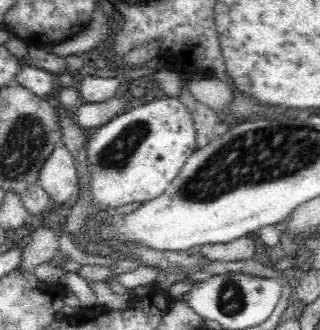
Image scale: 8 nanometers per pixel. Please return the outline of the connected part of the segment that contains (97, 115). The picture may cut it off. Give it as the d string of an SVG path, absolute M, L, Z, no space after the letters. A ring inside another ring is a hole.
M117 94L110 100L105 100L98 103L86 103L77 108L77 120L79 126L83 128L95 128L95 126L103 126L112 118L119 115L121 108L127 104L127 100L131 98L129 94L125 98L119 98L121 94Z

